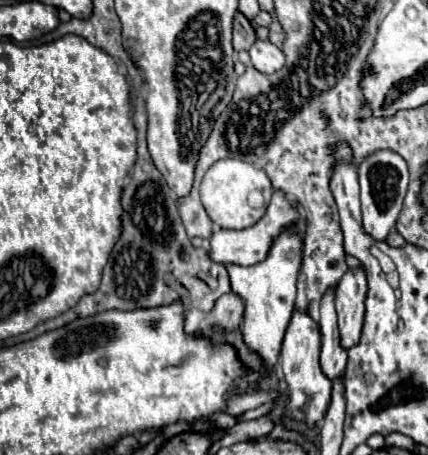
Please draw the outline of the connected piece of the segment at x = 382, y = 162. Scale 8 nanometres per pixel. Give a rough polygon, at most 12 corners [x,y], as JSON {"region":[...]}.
{"region":[[377,151],[359,165],[363,229],[385,241],[409,183],[407,163]]}

